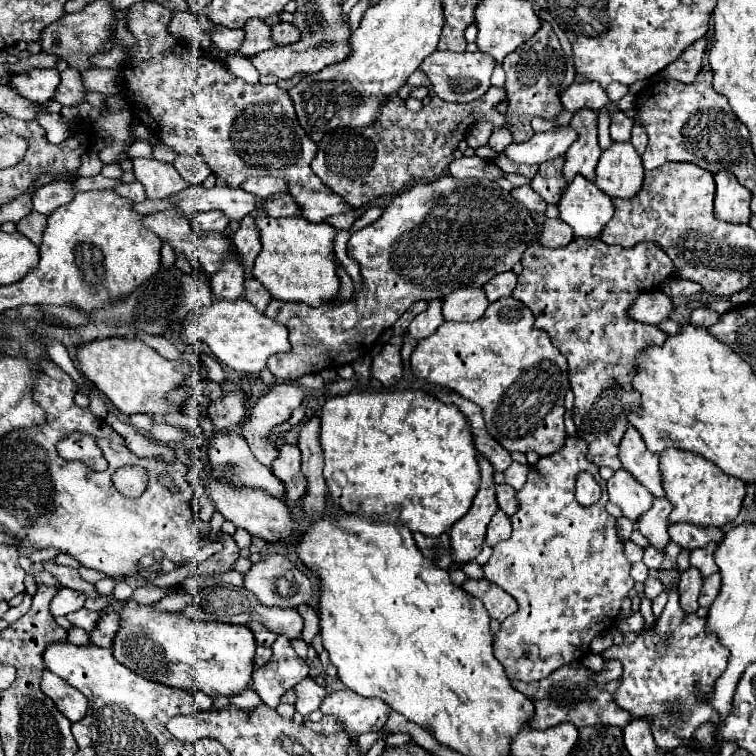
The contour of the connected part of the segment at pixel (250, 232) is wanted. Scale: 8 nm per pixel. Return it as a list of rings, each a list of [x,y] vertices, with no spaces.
[[[247,215],[243,221],[241,221],[241,227],[239,231],[233,235],[233,243],[237,245],[237,251],[245,257],[245,275],[251,277],[251,267],[253,267],[253,261],[255,257],[259,255],[261,251],[261,237],[259,237],[259,231],[257,231],[257,225],[255,225],[255,217],[253,215]]]

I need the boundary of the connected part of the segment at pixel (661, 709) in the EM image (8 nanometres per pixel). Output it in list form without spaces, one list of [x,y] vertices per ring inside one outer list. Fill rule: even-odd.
[[[675,585],[667,589],[667,595],[669,595],[669,601],[667,601],[661,617],[657,619],[655,629],[643,629],[639,633],[637,641],[633,641],[633,643],[625,641],[623,645],[613,645],[601,654],[601,657],[604,660],[619,659],[623,663],[623,681],[613,697],[617,701],[617,705],[627,709],[631,713],[631,717],[647,717],[651,723],[655,743],[661,749],[671,751],[671,749],[677,749],[681,745],[689,745],[693,731],[701,723],[717,721],[717,713],[707,703],[697,703],[693,687],[695,687],[695,683],[699,683],[701,691],[711,691],[709,687],[713,687],[713,681],[727,667],[729,651],[717,641],[715,635],[705,633],[705,619],[699,619],[697,615],[685,613],[679,607],[679,589]]]

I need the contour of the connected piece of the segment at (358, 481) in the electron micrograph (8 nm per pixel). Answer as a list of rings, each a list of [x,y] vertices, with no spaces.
[[[379,391],[379,393],[347,393],[347,395],[339,395],[339,397],[331,397],[325,401],[323,409],[321,409],[321,447],[325,453],[325,469],[323,469],[323,477],[327,481],[329,493],[333,503],[347,515],[357,515],[357,517],[365,517],[365,519],[373,519],[373,517],[381,517],[393,511],[395,505],[401,505],[401,523],[407,525],[411,531],[419,531],[423,535],[441,535],[443,531],[447,531],[455,521],[459,521],[471,507],[471,501],[475,497],[475,493],[479,491],[481,485],[481,477],[479,477],[479,465],[475,459],[475,447],[473,447],[473,439],[469,435],[467,429],[467,421],[463,417],[463,413],[455,407],[455,405],[447,405],[439,399],[435,399],[433,395],[425,393],[425,391]]]

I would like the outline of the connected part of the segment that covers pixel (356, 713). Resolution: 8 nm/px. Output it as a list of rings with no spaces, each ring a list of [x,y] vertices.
[[[333,691],[321,703],[325,715],[333,715],[347,735],[379,731],[387,721],[391,707],[381,699],[367,699],[355,691]]]

